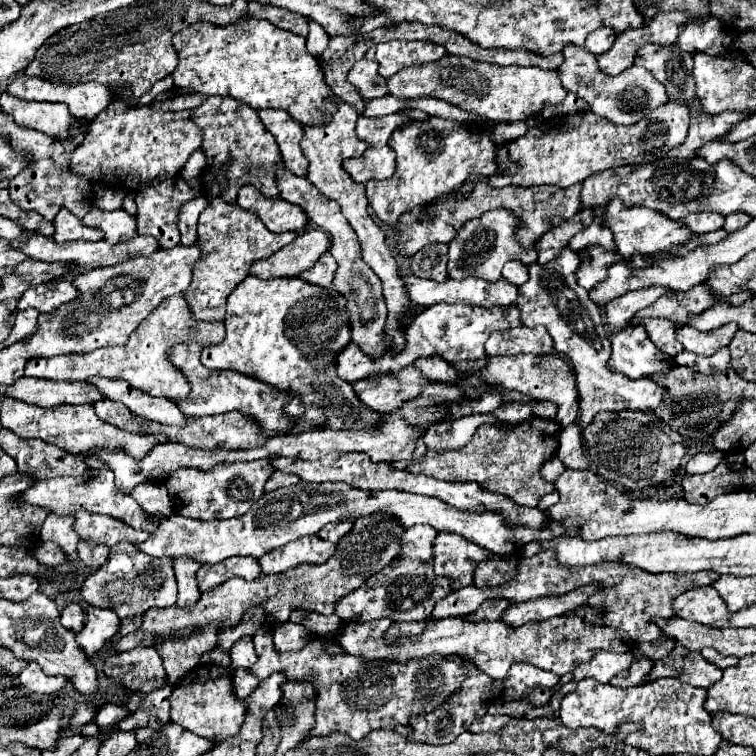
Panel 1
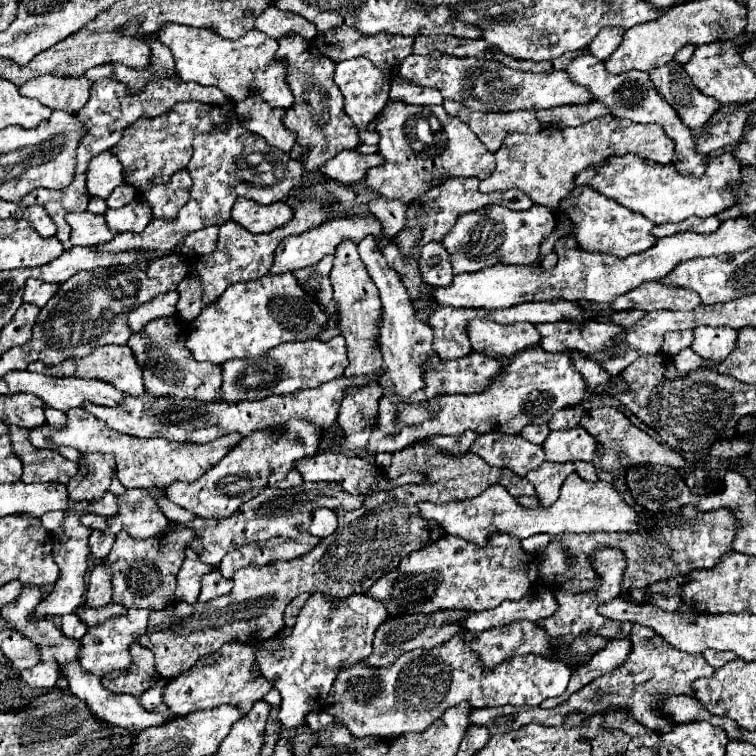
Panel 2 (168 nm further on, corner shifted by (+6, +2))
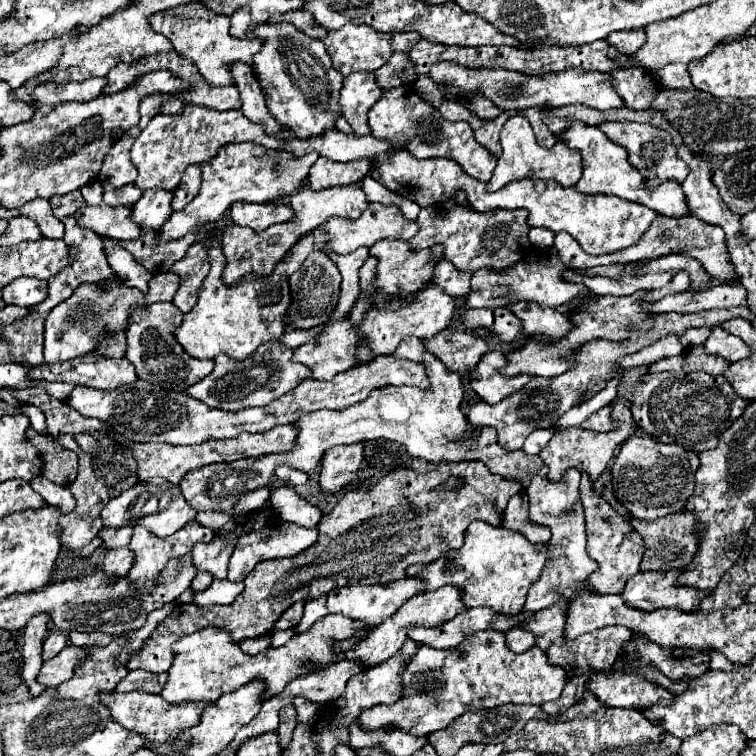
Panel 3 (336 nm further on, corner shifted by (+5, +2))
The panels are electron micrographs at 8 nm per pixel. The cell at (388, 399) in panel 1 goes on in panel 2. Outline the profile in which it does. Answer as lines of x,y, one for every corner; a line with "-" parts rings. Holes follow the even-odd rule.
470,352
464,358
458,360
440,360
438,364
428,362
428,366
424,366
424,382
426,386
418,392
414,392
406,402
408,404
416,404
424,398
436,396
436,394
472,394
472,392
480,392
482,388
486,388
492,380
492,376
496,376
496,372
500,372
502,364
500,360
488,356
488,354
480,354
480,352

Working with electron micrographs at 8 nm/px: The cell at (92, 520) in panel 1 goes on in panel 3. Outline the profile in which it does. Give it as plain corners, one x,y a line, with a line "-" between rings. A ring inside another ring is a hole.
153,478
149,482
137,484
129,490
125,490
121,496
117,496
117,500
111,500
105,506
103,512
103,524
105,526
145,526
149,528
155,536
171,536
173,532
181,530
187,522
195,520
197,510
189,506
189,502
183,498
179,484
173,482
165,482
161,478

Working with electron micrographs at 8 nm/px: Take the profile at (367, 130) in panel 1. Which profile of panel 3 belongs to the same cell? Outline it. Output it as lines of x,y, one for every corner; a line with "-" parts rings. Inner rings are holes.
319,158
311,172
309,172
309,186
313,190
325,190
333,186
343,184
357,184
361,182
367,172
371,170
369,160
357,160
357,162
333,162
329,158

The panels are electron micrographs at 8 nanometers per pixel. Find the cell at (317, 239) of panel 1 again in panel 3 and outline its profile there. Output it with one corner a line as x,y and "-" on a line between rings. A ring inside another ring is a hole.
369,204
369,208
363,212
361,218
357,220
341,220
341,218
333,218
329,220
329,224
323,224
323,228
327,230
327,234
331,236
329,246
337,252
337,254
351,254
357,248
365,246
371,248
375,242
383,240
383,238
399,238
399,240
411,240
417,232
419,232
419,224
415,220
407,220
399,206
395,204

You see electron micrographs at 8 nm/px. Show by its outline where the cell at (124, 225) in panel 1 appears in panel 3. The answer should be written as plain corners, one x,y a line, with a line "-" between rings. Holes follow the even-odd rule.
155,188
145,190
141,200
133,206
133,220
143,228
161,228
163,222
173,214
173,192

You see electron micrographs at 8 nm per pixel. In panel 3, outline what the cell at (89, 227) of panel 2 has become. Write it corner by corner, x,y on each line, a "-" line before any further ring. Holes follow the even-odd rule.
101,202
97,206
83,206
75,216
77,224
115,240
137,240
143,230
131,220
131,206
107,206

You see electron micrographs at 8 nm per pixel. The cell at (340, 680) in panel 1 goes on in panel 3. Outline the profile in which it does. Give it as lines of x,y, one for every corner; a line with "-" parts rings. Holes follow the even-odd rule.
485,630
477,632
477,636
469,636
469,640
457,648
435,650
421,646
405,670
405,692
409,692
409,696
397,700
397,704
379,704
361,712
361,724
367,732
395,724
403,732
427,736
435,730
445,730
465,712
479,712
503,704
541,706
543,702
557,700
565,682
565,672
553,668
537,646
517,654
507,646
503,632

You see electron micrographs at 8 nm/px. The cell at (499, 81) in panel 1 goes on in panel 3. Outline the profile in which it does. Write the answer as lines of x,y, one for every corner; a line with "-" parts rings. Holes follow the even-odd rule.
433,64
429,76
447,88
461,88
461,92
485,92
501,110
523,110
523,108
543,108
543,106
565,106
583,104
595,110
623,108
621,96
611,84
611,76
605,72
591,72
583,68
571,68
545,76
525,76
521,72
509,72
501,68
485,68
485,72
473,72
473,68
459,68
455,64

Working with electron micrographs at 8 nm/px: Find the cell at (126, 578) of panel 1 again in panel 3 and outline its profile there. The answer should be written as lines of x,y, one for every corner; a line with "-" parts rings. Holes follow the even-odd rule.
189,522
185,528
181,528
181,532
175,532
169,538
157,538
147,528
135,526
133,528
133,540
129,544
129,548
135,552
135,564
129,572
129,580
133,580
133,588
145,588
145,592
149,592
149,588
153,588
151,586
153,580
157,580
157,572
161,572
161,568
165,568
165,564
173,556
183,556
183,554
191,552
191,548
197,542
211,542
213,538
215,538
215,532
211,528
201,526
199,522

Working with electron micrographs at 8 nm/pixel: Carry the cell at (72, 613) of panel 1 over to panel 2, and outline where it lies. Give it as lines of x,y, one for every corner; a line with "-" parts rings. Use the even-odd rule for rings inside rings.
72,612
72,614
64,614
64,616
62,616
62,632
64,632
68,638
80,640
80,638
88,632
88,626
86,626
84,622
80,622
78,616

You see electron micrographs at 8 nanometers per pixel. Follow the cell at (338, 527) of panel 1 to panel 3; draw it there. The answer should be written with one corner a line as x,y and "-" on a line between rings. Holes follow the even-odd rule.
289,486
271,488
269,504
279,514
279,518
285,522
301,524
305,528
317,528
321,520
321,512

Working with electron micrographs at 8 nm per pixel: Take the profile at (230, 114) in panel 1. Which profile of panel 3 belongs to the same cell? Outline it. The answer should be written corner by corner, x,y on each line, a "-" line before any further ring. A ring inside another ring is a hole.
229,144
229,148
221,148
215,160
211,160
209,164
201,164
203,184
199,194
193,202
187,204
187,208
183,208
181,212
173,212
173,216
161,226
161,240
175,240
179,236
185,236
187,232
193,232
193,228
203,228
207,224
219,222
237,200
275,202
283,196
291,196
299,190
317,158
317,152
295,158
289,152
273,152
269,148
261,148
259,144

